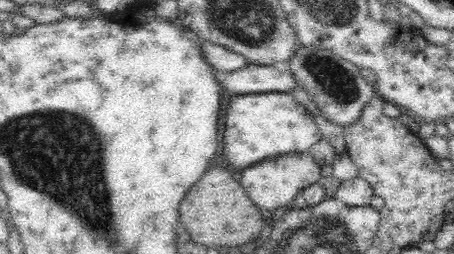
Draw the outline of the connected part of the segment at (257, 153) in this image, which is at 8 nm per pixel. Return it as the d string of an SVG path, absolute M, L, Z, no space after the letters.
M266 92L238 94L230 97L228 111L226 111L226 131L224 131L224 153L222 159L228 159L228 163L236 169L247 169L264 159L275 157L276 155L286 155L288 153L308 153L314 143L323 140L322 133L305 107L298 103L288 92Z

